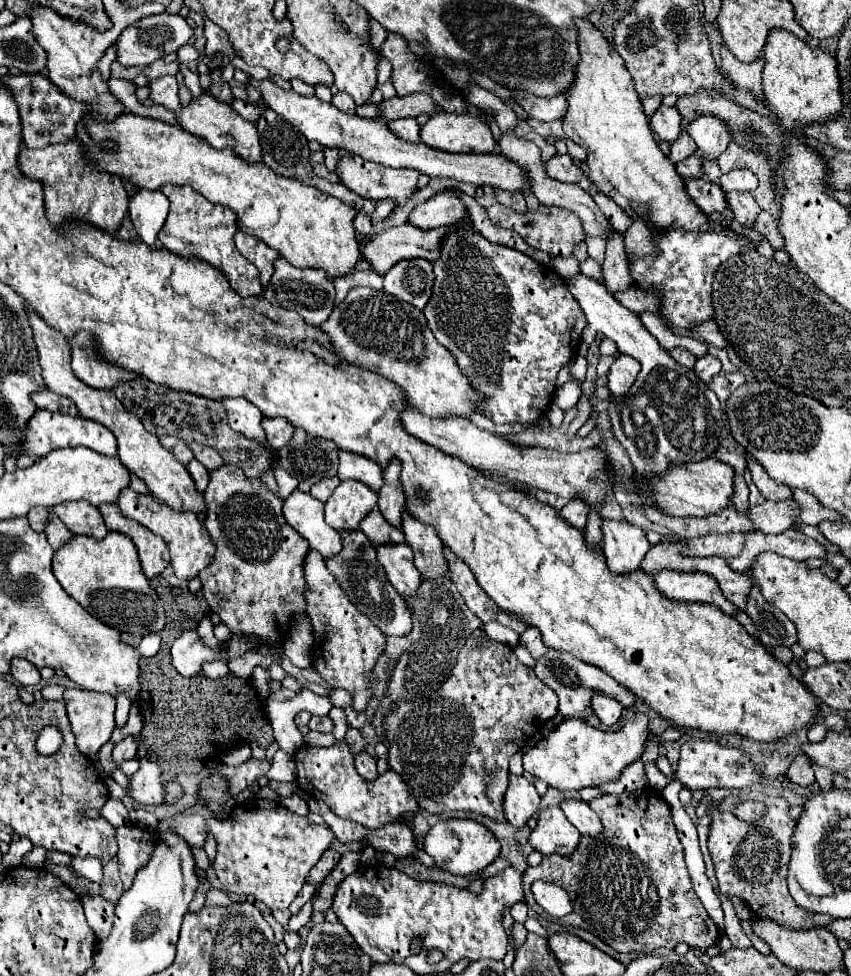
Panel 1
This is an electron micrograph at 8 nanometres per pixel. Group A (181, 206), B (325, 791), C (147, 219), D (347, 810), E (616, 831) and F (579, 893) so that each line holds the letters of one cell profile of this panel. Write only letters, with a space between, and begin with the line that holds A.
A
B D
C
E F

